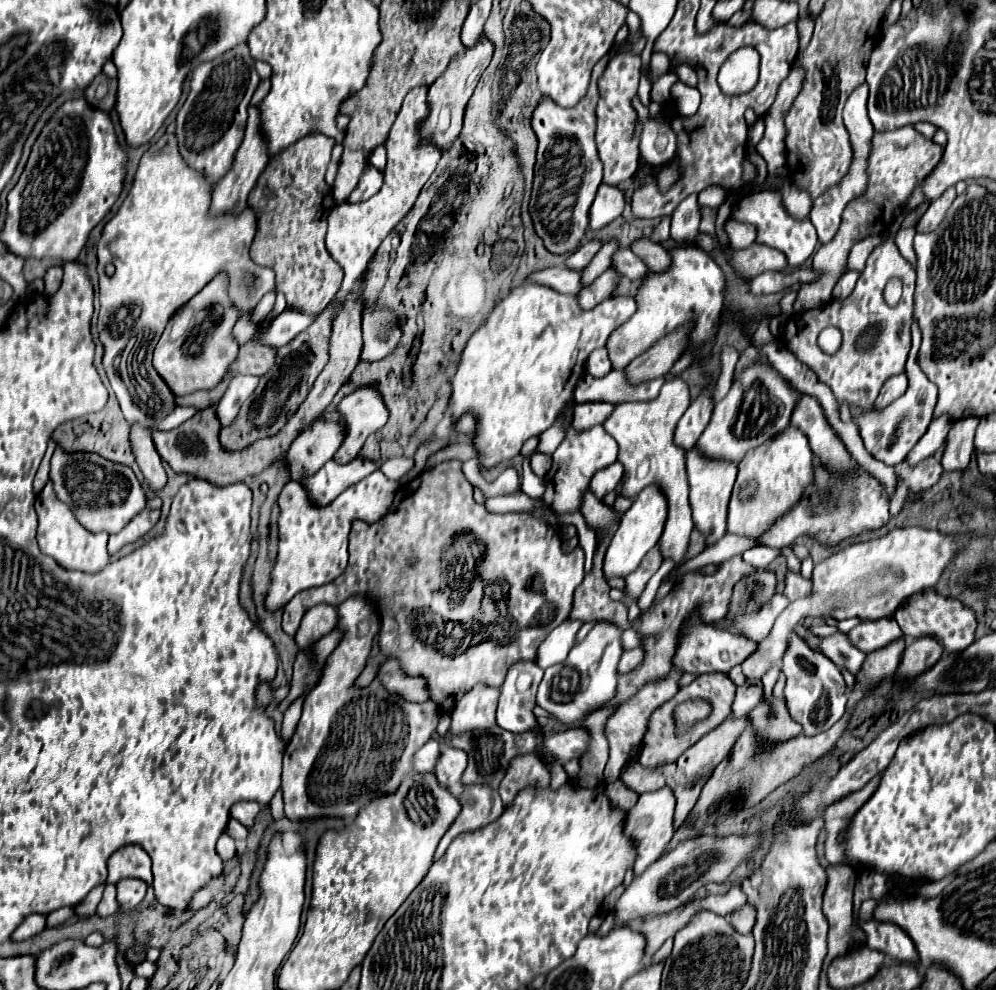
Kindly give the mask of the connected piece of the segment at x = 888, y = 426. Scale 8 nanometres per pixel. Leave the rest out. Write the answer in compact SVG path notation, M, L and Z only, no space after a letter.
M913 317L911 326L912 346L907 365L905 365L905 373L909 377L909 389L905 391L903 397L895 399L891 405L887 405L885 409L877 411L877 409L869 409L859 417L853 417L853 421L859 427L859 435L863 439L865 449L869 451L869 455L877 461L883 461L885 465L899 465L907 453L915 447L915 443L925 435L931 419L933 419L933 409L937 403L937 387L925 377L925 373L919 369L917 365L917 355L921 344L921 331L917 320Z

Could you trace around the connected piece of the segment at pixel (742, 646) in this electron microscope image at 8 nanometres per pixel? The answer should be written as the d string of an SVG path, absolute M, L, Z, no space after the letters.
M693 617L691 625L685 629L685 633L679 637L679 647L673 659L673 665L683 669L685 673L713 673L713 671L721 671L721 673L729 673L735 665L743 663L751 653L755 653L757 643L729 633L725 629L719 629L715 625L707 625L701 623L697 617Z

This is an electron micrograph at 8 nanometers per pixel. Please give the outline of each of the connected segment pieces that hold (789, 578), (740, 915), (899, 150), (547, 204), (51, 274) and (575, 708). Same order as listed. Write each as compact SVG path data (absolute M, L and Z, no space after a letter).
M787 569L783 595L785 595L789 601L795 601L795 599L799 599L799 597L809 595L809 591L811 591L811 581L809 581L809 579L803 579L801 573L793 573L793 571Z
M747 903L741 909L737 909L735 913L731 913L731 925L743 935L751 933L751 929L755 925L755 907L751 903Z
M901 127L897 131L889 131L887 137L873 137L873 153L867 169L869 187L863 197L847 204L842 213L837 235L827 245L821 245L819 251L813 255L813 269L821 271L823 275L815 283L801 285L801 289L797 291L797 311L823 307L831 301L833 285L847 271L847 255L851 247L869 235L888 231L893 223L893 209L901 207L907 201L913 189L935 169L941 155L943 155L943 149L931 139L925 139L913 127Z
M607 54L595 64L587 95L575 107L565 109L551 99L541 99L533 113L533 129L539 139L539 149L529 211L545 249L555 255L573 253L581 245L589 227L589 207L601 185L603 165L595 147L595 105L599 101L597 79L609 60Z
M49 267L47 269L47 273L43 275L43 281L45 281L45 295L49 297L49 295L53 295L57 289L59 289L59 285L61 285L61 277L63 277L63 269L61 267Z
M597 621L589 635L569 651L563 663L557 663L545 671L545 677L537 691L537 705L543 707L559 725L569 729L571 725L579 725L585 715L611 701L611 697L615 697L619 677L617 663L623 653L619 637L619 627L609 621Z

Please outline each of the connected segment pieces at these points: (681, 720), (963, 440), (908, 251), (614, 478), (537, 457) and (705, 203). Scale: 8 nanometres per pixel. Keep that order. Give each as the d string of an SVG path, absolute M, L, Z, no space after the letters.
M695 699L695 701L687 701L683 705L677 707L675 711L675 719L677 719L677 727L681 733L685 733L689 727L693 727L697 721L705 719L711 711L711 705L707 701Z
M965 417L953 423L949 435L947 435L947 449L943 455L943 469L945 471L965 471L971 455L975 451L973 447L973 437L975 429L979 425L977 417Z
M915 228L899 229L896 232L895 243L901 255L913 265L913 269L916 271L917 257L913 249L913 239L915 233Z
M617 461L607 465L605 469L599 469L593 479L591 479L591 491L601 499L605 493L613 491L615 485L619 483L619 479L623 477L623 465L619 465Z
M535 453L535 455L531 455L529 465L531 465L531 471L533 471L537 477L543 479L545 473L549 471L549 467L551 467L551 457L541 455L541 453Z
M711 187L711 189L705 189L705 191L699 195L697 201L699 201L701 207L713 207L713 209L715 209L717 205L723 203L723 197L725 197L723 193L725 193L725 191L723 191L721 187L719 187L719 189L717 189L717 187Z

